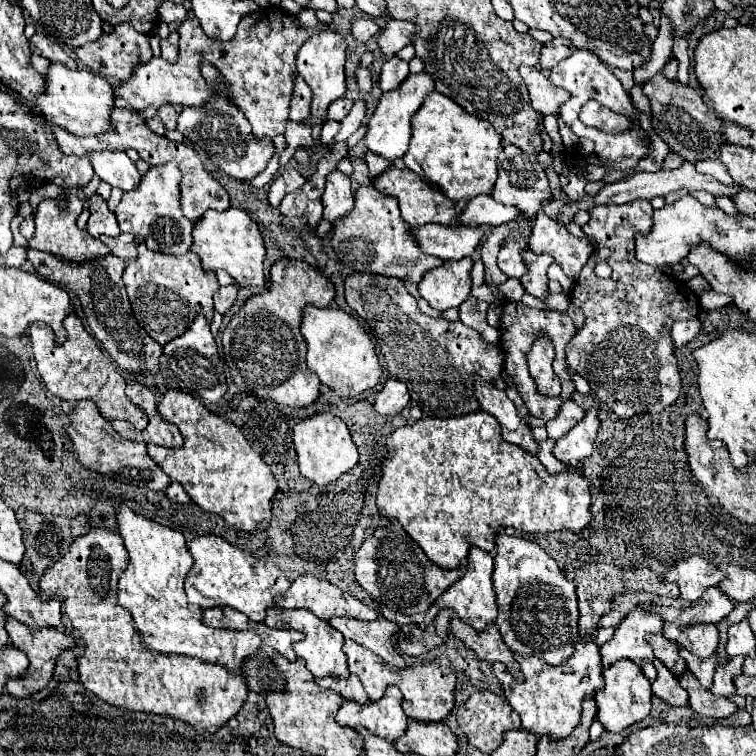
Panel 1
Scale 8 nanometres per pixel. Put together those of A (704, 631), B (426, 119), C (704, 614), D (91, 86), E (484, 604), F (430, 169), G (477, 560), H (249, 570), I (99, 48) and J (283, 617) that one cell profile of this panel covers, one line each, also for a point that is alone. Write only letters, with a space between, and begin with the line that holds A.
A
B F
C
D
E G
H
I
J

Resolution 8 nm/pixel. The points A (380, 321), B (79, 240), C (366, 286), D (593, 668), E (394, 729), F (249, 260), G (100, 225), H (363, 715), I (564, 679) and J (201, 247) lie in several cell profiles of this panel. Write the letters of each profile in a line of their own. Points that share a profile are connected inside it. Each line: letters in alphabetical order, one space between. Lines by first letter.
A C
B
D I
E H
F J
G

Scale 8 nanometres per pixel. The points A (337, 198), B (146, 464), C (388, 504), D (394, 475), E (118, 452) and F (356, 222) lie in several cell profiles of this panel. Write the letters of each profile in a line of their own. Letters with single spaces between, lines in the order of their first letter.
A
B E
C D
F

